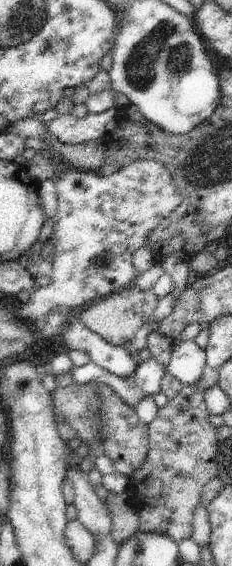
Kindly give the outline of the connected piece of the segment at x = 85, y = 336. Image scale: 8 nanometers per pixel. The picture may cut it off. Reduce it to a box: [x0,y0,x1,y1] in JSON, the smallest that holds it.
[60,315,140,378]

